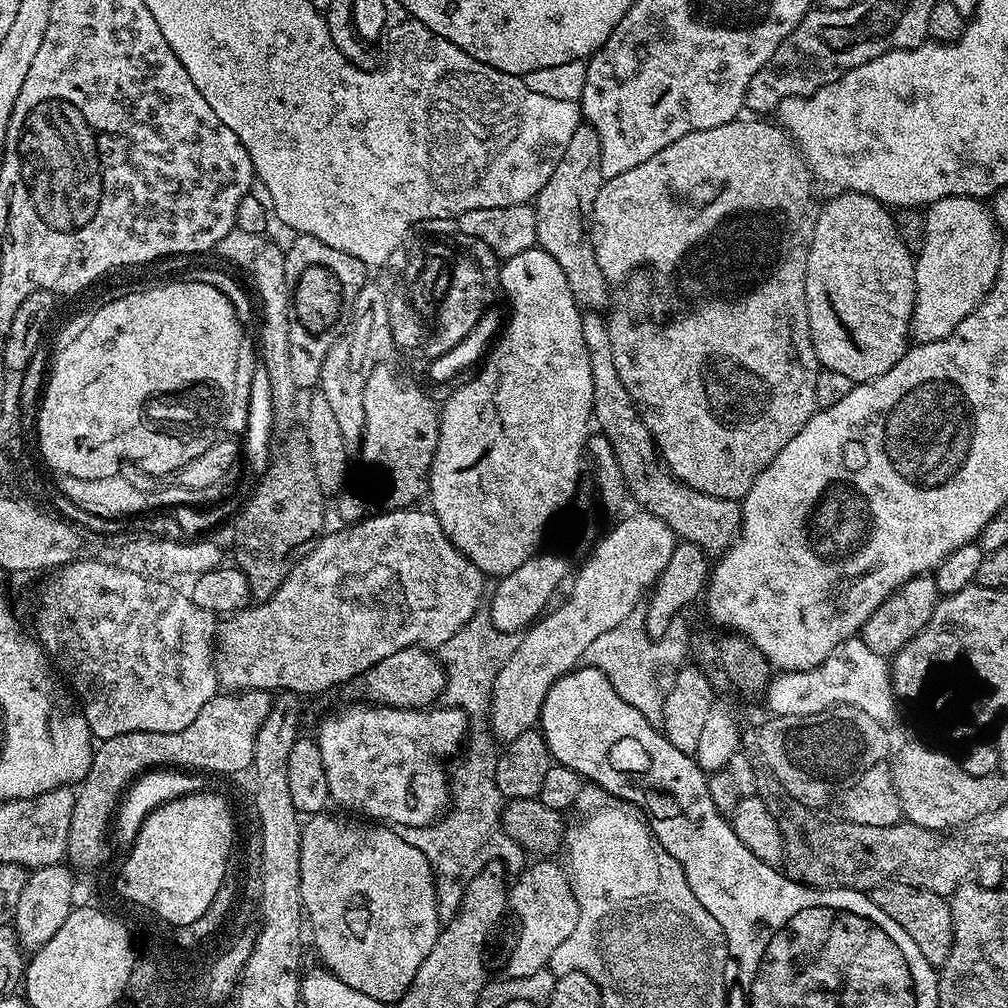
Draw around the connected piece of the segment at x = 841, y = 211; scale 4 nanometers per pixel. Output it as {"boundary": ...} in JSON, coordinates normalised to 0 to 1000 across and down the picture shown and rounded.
{"boundary":[[[834,189],[814,208],[809,211],[806,224],[806,236],[802,243],[802,263],[800,264],[800,308],[804,319],[804,331],[808,339],[810,354],[813,356],[814,366],[831,367],[831,371],[839,371],[846,379],[860,379],[878,373],[887,363],[891,363],[893,356],[900,351],[903,344],[903,330],[905,327],[905,309],[909,295],[909,259],[907,251],[891,236],[891,228],[886,211],[878,203],[865,194],[854,190]]]}

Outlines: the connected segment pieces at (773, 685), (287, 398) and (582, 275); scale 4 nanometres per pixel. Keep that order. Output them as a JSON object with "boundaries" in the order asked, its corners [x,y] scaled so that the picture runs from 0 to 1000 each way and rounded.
{"boundaries":[[[[852,633],[836,635],[814,659],[804,665],[774,667],[767,670],[762,679],[761,694],[763,707],[766,710],[815,708],[815,704],[828,702],[831,698],[838,698],[839,700],[847,700],[851,704],[859,704],[859,708],[863,708],[863,712],[867,712],[867,716],[878,720],[885,720],[885,717],[888,716],[889,701],[891,701],[889,688],[885,685],[885,669],[882,656],[876,651],[867,649],[867,645],[863,645],[863,641],[859,641],[859,637],[855,637]]],[[[262,240],[259,246],[252,254],[252,258],[248,263],[250,270],[250,282],[254,285],[254,290],[258,293],[258,302],[262,305],[262,322],[258,325],[258,337],[256,333],[256,353],[267,371],[268,383],[271,385],[271,395],[273,404],[280,407],[286,405],[294,397],[296,386],[292,375],[288,375],[288,347],[290,346],[291,326],[286,326],[286,317],[288,321],[288,279],[284,272],[284,260],[282,259],[283,249],[277,247],[276,244]]],[[[576,121],[565,136],[558,157],[554,157],[554,165],[550,165],[546,181],[538,185],[530,199],[534,220],[534,245],[542,252],[546,252],[546,256],[550,256],[554,264],[558,264],[558,272],[562,272],[562,280],[565,280],[565,288],[572,302],[590,304],[595,308],[599,308],[603,302],[605,279],[594,267],[593,258],[590,256],[585,219],[589,208],[589,196],[593,196],[593,188],[599,180],[597,141],[593,141],[593,133],[582,121]]]]}

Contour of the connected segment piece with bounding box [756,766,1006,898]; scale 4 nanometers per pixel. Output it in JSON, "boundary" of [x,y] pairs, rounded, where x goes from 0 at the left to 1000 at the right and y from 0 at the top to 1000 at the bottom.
{"boundary":[[[764,760],[754,762],[754,785],[750,789],[760,796],[778,836],[776,864],[788,875],[801,877],[804,881],[847,881],[864,883],[876,877],[898,877],[908,881],[918,881],[938,891],[943,890],[955,877],[967,875],[977,879],[987,879],[997,872],[996,857],[984,845],[976,841],[967,841],[964,837],[955,837],[952,833],[943,833],[943,828],[925,825],[910,817],[894,815],[883,819],[859,819],[851,815],[839,815],[832,812],[816,813],[801,798],[792,796],[768,772]]]}

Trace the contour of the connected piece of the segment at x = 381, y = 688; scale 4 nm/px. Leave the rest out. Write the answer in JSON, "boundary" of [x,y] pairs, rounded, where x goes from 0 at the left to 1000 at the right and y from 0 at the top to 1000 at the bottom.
{"boundary":[[[415,642],[395,645],[395,649],[379,653],[379,657],[361,666],[360,671],[356,672],[355,680],[361,686],[360,693],[374,700],[421,704],[439,691],[443,676],[444,670],[436,654],[426,644]]]}

